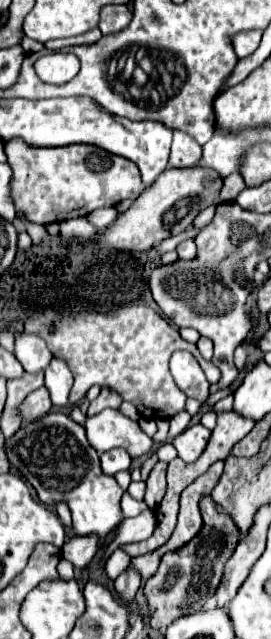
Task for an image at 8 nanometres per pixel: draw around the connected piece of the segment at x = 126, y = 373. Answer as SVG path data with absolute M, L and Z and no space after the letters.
M122 306L116 312L82 312L76 316L56 316L50 312L34 314L26 320L24 332L40 336L54 358L68 364L74 374L74 386L70 402L80 402L90 386L98 384L102 388L112 388L122 400L132 402L140 416L150 418L172 418L186 410L186 394L176 386L168 362L176 350L188 350L203 369L209 383L220 379L221 373L211 361L207 361L196 348L196 344L186 342L180 332L170 326L156 310L148 306Z

